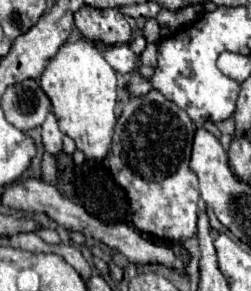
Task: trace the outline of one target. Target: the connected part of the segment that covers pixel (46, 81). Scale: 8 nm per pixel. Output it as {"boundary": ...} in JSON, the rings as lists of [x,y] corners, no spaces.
{"boundary":[[[82,36],[68,40],[46,64],[40,76],[40,88],[52,102],[52,112],[58,118],[60,130],[76,142],[86,158],[96,162],[102,160],[110,150],[116,124],[116,72],[104,60],[96,44]]]}

